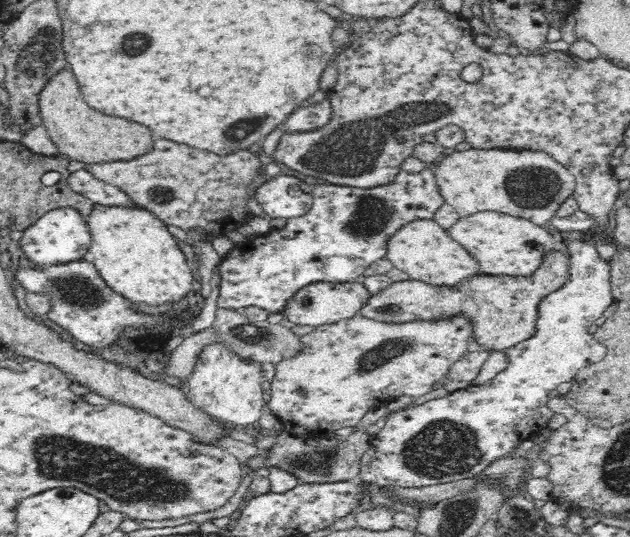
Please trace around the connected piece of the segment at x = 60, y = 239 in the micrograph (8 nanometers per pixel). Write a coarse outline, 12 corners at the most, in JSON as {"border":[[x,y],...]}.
{"border":[[75,207],[52,208],[23,232],[39,267],[81,258],[92,243]]}

